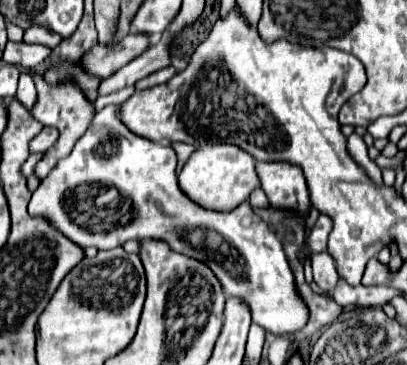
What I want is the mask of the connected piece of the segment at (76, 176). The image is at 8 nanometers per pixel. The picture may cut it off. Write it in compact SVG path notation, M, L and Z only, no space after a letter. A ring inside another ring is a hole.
M108 105L96 113L88 133L84 133L72 153L60 161L46 179L42 179L30 199L28 211L30 215L48 217L68 239L82 247L94 245L96 249L114 249L130 239L166 241L172 251L206 263L222 283L224 293L228 297L244 297L252 309L252 321L274 335L294 333L308 321L308 307L296 291L294 275L288 267L278 235L248 207L248 203L242 203L232 211L218 213L188 199L178 187L174 149L128 131L118 117L118 105Z

